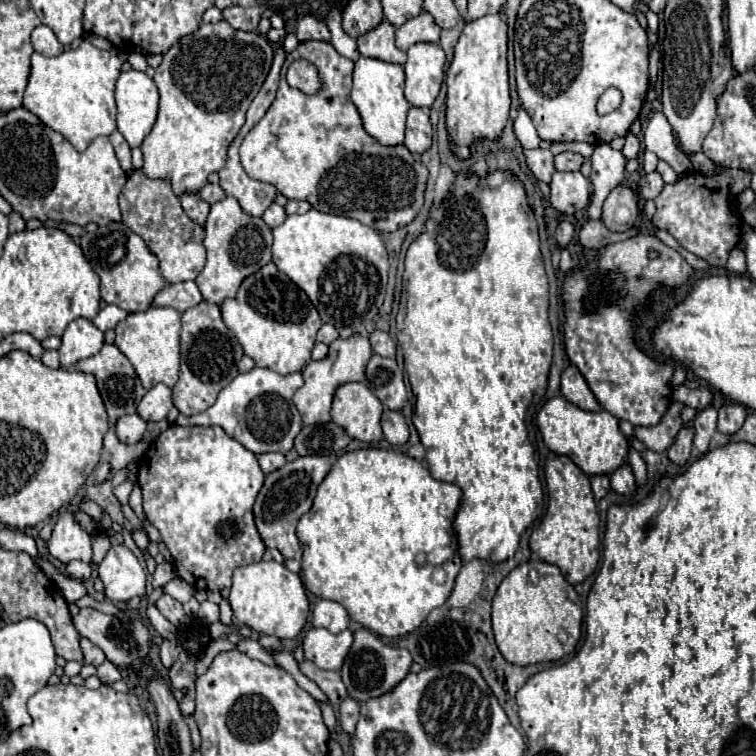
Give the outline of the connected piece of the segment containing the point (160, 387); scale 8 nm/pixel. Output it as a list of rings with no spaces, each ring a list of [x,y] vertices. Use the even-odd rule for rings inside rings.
[[[155,384],[139,402],[137,406],[137,414],[143,420],[163,420],[169,412],[169,408],[173,406],[171,402],[171,388],[165,384]]]

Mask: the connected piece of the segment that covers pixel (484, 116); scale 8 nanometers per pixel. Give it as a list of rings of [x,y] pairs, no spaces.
[[[503,12],[467,20],[447,68],[447,128],[457,146],[469,146],[475,138],[497,138],[509,118],[507,80],[507,22]]]

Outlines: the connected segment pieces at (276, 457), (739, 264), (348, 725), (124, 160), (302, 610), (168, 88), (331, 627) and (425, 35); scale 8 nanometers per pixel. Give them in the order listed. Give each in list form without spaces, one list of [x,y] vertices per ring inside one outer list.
[[[261,454],[259,456],[259,466],[261,466],[261,470],[265,472],[265,474],[269,474],[269,472],[273,472],[273,470],[279,470],[283,464],[285,464],[287,460],[285,460],[285,456],[283,454]]]
[[[734,248],[728,258],[726,269],[737,274],[746,272],[746,256],[744,250]]]
[[[345,698],[343,704],[339,706],[339,722],[341,722],[341,728],[353,736],[355,734],[355,724],[359,720],[359,704],[351,698]]]
[[[115,130],[115,132],[109,136],[109,140],[111,140],[113,148],[115,148],[115,154],[117,154],[117,160],[119,160],[121,168],[123,168],[125,172],[133,170],[133,164],[131,164],[131,148],[129,148],[129,144],[123,140],[123,136]]]
[[[261,560],[257,564],[237,568],[233,572],[229,602],[235,618],[241,624],[247,624],[251,630],[259,634],[279,636],[281,640],[295,638],[303,630],[309,616],[309,600],[301,578],[291,570],[287,570],[285,564],[275,560],[269,560],[269,562]]]
[[[225,20],[215,24],[201,24],[193,34],[187,34],[177,44],[173,44],[169,52],[163,54],[163,62],[153,76],[161,98],[157,122],[141,144],[145,158],[143,172],[151,178],[169,178],[177,196],[183,192],[199,192],[199,188],[207,184],[207,176],[225,164],[227,148],[245,124],[245,112],[265,82],[271,62],[273,46],[263,34],[235,30]]]
[[[319,600],[313,608],[313,626],[339,634],[349,628],[349,616],[341,604],[333,600]]]
[[[423,10],[417,18],[411,18],[401,28],[397,28],[397,48],[407,52],[407,48],[417,42],[437,44],[439,34],[441,34],[441,28],[435,24],[433,16]]]

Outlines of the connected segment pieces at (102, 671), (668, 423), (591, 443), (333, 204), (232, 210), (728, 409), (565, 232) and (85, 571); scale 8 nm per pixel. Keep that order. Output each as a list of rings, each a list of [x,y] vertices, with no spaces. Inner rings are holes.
[[[105,660],[105,662],[97,668],[97,676],[101,678],[103,684],[111,684],[111,682],[121,680],[121,672],[119,672],[119,668],[117,668],[115,664],[111,664],[109,660]]]
[[[671,402],[667,416],[663,416],[663,420],[657,426],[653,426],[653,428],[635,426],[635,436],[653,452],[669,450],[669,446],[675,442],[679,430],[683,428],[683,420],[681,420],[683,408],[685,408],[685,404]]]
[[[563,396],[551,398],[537,414],[537,426],[541,428],[543,442],[555,454],[569,456],[587,476],[611,474],[629,462],[629,442],[619,430],[619,420],[607,410],[585,412]]]
[[[301,42],[289,52],[281,68],[281,84],[275,102],[243,138],[239,148],[241,164],[251,178],[273,184],[289,200],[307,200],[319,212],[355,218],[377,232],[395,232],[397,228],[407,226],[423,208],[427,168],[405,146],[381,146],[363,132],[361,116],[349,96],[353,70],[354,62],[341,56],[329,42]],[[299,58],[313,62],[319,70],[323,88],[315,96],[307,96],[285,82],[287,66]]]
[[[227,196],[211,206],[209,218],[205,222],[203,244],[207,248],[207,264],[195,282],[205,302],[221,304],[225,298],[235,296],[243,278],[247,278],[249,274],[257,272],[261,266],[271,262],[273,232],[263,222],[263,218],[249,216],[247,212],[243,212],[243,208],[233,196]]]
[[[723,404],[719,408],[719,422],[717,422],[717,430],[723,434],[733,436],[745,422],[747,416],[747,408],[743,404]]]
[[[563,220],[563,222],[557,226],[555,238],[557,238],[559,248],[565,248],[565,246],[571,242],[571,238],[573,238],[573,224],[571,224],[569,220]]]
[[[73,560],[71,564],[65,566],[67,568],[67,574],[79,582],[87,582],[91,578],[91,566],[85,564],[85,562],[79,562],[79,560]]]

